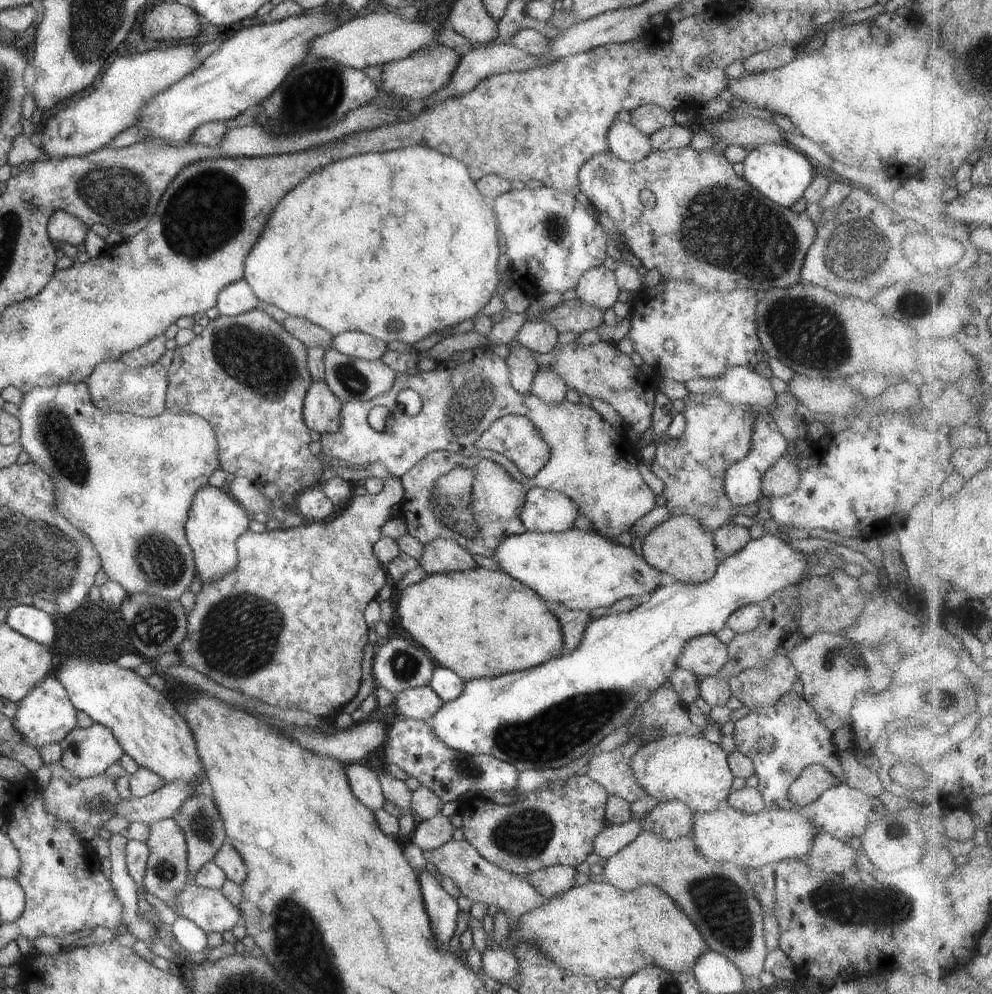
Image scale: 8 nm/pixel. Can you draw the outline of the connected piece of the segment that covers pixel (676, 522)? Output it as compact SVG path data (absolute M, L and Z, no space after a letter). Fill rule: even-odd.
M678 515L670 517L668 520L661 522L652 530L649 530L641 538L641 553L646 564L659 570L661 573L671 574L679 583L703 583L710 580L718 568L718 562L713 556L717 546L712 542L711 533L703 529L693 517L688 515Z

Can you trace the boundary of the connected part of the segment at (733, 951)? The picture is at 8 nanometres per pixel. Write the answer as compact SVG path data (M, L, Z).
M643 830L632 842L603 862L601 874L604 883L621 891L633 891L644 885L661 888L681 906L685 914L689 914L712 952L727 958L742 976L758 976L763 971L768 953L763 939L762 907L746 872L734 864L712 862L700 856L691 837L667 841Z

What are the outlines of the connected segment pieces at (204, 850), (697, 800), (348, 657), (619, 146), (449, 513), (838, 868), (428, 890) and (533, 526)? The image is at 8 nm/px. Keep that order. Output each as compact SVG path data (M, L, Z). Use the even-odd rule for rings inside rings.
M193 794L191 798L182 803L178 810L179 814L173 820L181 830L186 843L186 870L189 881L193 882L193 878L199 871L199 868L211 861L215 852L224 844L224 840L226 840L224 825L214 801L206 795Z
M671 734L649 740L632 755L628 766L641 789L659 803L680 801L695 813L711 813L721 808L732 791L734 775L730 772L726 756L717 744L710 744L698 736Z
M390 477L384 480L383 489L379 493L354 496L339 515L334 514L326 521L303 519L303 522L295 528L285 528L285 530L278 528L261 532L261 534L259 532L255 534L246 529L234 543L238 555L237 567L221 579L216 579L216 582L203 583L201 591L195 595L193 609L186 617L187 635L175 652L183 660L182 664L227 689L258 699L261 703L275 706L281 711L302 711L317 719L332 720L340 712L343 704L347 704L356 696L360 686L361 660L363 648L368 642L369 630L364 622L364 607L375 599L379 590L389 581L385 566L381 565L373 555L373 544L380 538L380 529L391 517L391 506L400 504L403 494L402 483L397 478ZM245 596L251 596L253 600L259 600L265 604L249 604Z
M618 119L611 124L606 138L609 151L623 161L638 162L652 151L647 135Z
M458 467L434 480L430 492L430 507L438 512L440 523L467 540L474 536L474 521L468 510L472 479L470 469Z
M818 832L812 848L799 859L806 866L825 873L842 874L855 869L857 850L845 840L836 840L827 833Z
M429 872L417 873L418 882L423 892L425 908L431 918L433 932L441 944L449 942L456 928L458 913L457 902L445 890L442 890L439 882Z
M535 487L526 491L518 518L526 531L545 533L568 530L578 515L574 503L563 494Z

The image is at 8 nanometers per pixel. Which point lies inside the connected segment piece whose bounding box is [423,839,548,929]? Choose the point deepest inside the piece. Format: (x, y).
(479, 881)

